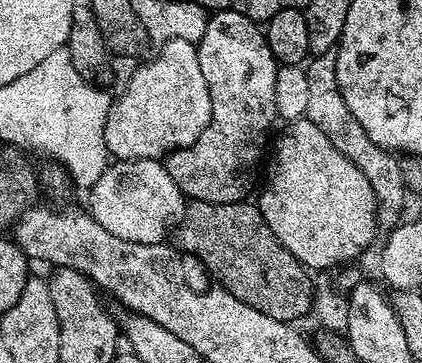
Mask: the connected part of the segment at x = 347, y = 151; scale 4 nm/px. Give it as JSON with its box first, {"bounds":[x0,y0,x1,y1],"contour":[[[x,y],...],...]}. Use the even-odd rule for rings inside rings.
{"bounds":[306,52,405,227],"contour":[[[334,52],[314,54],[306,62],[307,74],[309,75],[309,107],[307,108],[306,120],[317,123],[321,131],[369,179],[369,187],[373,187],[373,195],[379,204],[377,214],[378,220],[387,224],[387,227],[394,226],[400,220],[399,212],[403,209],[403,197],[405,190],[401,183],[401,167],[399,166],[399,157],[392,150],[383,149],[369,135],[365,135],[365,127],[353,119],[353,111],[345,107],[345,99],[337,87],[337,59]],[[399,217],[399,218],[398,218]]]}

